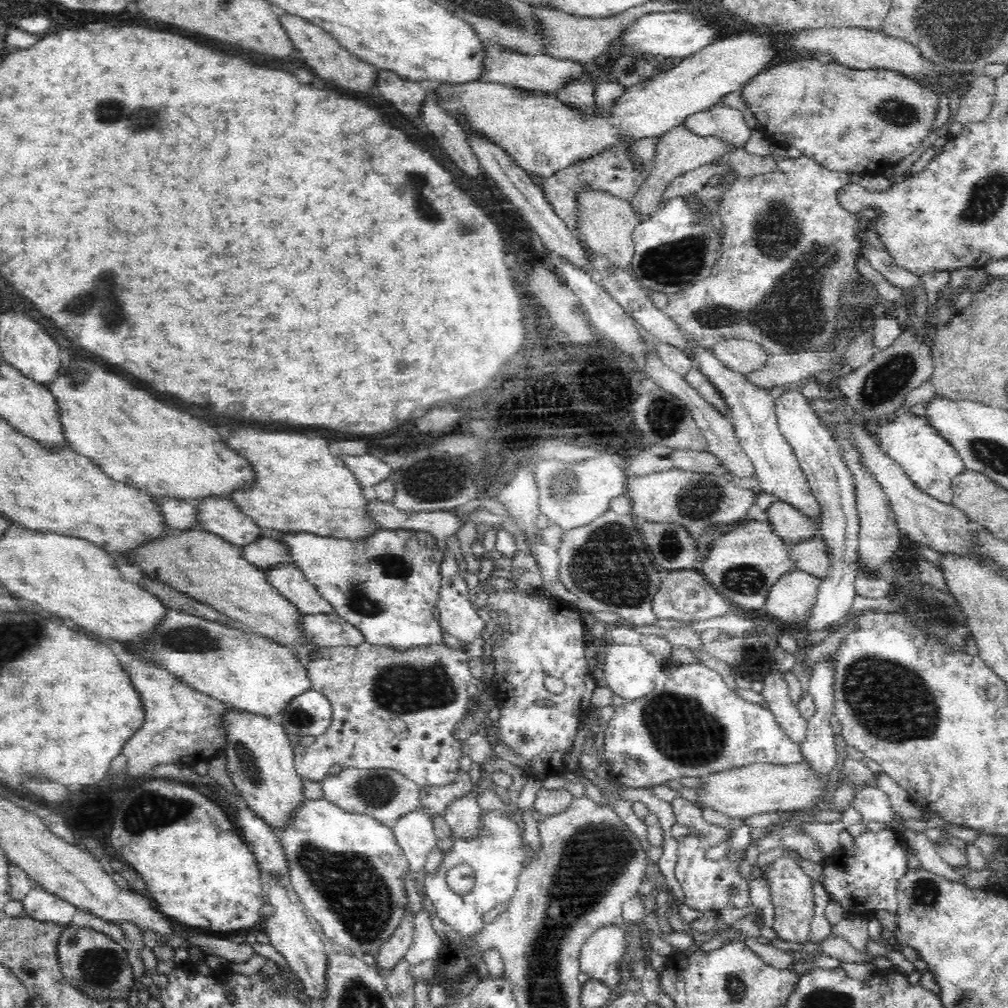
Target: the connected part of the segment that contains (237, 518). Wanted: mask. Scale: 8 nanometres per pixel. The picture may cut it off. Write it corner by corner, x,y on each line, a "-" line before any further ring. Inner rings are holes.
212,496
194,502
198,507
198,526
202,530
222,537
226,542
244,547
262,537
263,528
258,526
232,500

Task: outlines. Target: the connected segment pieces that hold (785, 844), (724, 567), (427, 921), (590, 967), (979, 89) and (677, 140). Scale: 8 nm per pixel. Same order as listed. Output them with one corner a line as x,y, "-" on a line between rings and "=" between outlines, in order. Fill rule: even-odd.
787,825
782,827
776,834
768,834
766,840
757,842
760,846
760,852
767,851
771,847
782,847
783,849
798,849
800,857
810,860
814,863
823,862
826,854
822,850
815,848
813,838
804,831
802,827
=
748,521
748,524
736,526
732,532
722,535
714,542
710,553
704,559
704,564
699,570
706,580
716,589
720,597
725,598
733,606
740,608
765,608
768,589
789,570
796,569
794,563
787,556
789,555
789,544
782,542
771,529
768,521
=
422,907
414,915
412,948
408,950
405,956
412,966
421,964
431,958
438,958
442,946
441,938
432,926
430,912
=
616,925
600,928
586,940
580,954
581,970
588,972
590,978
596,978
616,990
620,984
620,964
626,954
626,934
=
974,76
968,83
966,93
961,96
958,113
954,116
956,122
964,126
970,122
986,120
995,92
994,76
=
685,125
676,126
676,128
668,130
666,134
660,135
658,144
656,144
653,167
651,168
652,174
640,184
640,188
636,190
636,194
631,200
633,211
637,214
637,217
642,221
650,218
660,208
664,190
678,176
712,163
718,156
730,152
730,148
732,148
732,145
722,141
722,139
718,139
718,136
696,135
686,129

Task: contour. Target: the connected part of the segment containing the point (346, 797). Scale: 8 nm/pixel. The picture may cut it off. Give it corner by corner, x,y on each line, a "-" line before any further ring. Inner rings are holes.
344,769
337,775
328,775
322,782
324,798
346,809
362,813
378,822
394,827
406,813
417,810
419,786
392,769

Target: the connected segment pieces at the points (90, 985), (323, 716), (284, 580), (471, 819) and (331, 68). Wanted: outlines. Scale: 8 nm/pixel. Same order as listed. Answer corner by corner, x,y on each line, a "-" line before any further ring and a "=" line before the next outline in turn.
84,925
64,926
58,937
57,957
66,982
90,997
103,1001
126,997
132,991
134,979
126,949
100,930
92,930
=
312,688
296,696
282,714
275,715
271,719
276,723
280,723
288,736
299,739
302,736
312,736
314,738
322,736
330,729
334,717
332,705
328,698
320,691
=
278,564
266,571
270,584
305,615
330,615
333,607
318,593
304,571
295,564
=
476,790
460,800
456,800
446,810
445,821
451,829
451,835
456,840
476,840
482,834
484,821
478,803
476,803
=
280,13
280,22
284,25
290,40
301,53
306,64
312,68
312,72
334,84
336,88
344,92
358,92
358,94
370,94
370,90
376,88
379,68
363,61
354,53
344,48
326,29
312,24
306,19
288,13

